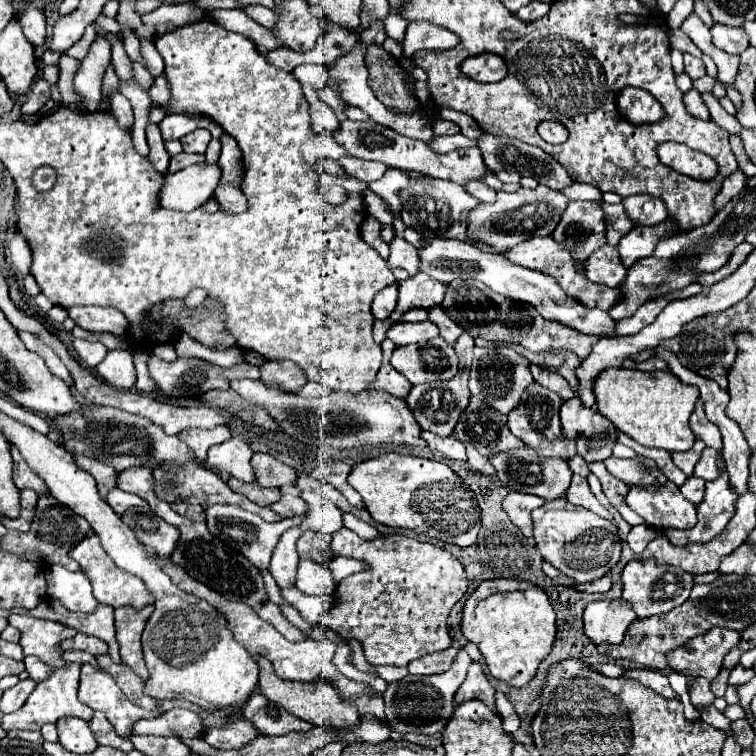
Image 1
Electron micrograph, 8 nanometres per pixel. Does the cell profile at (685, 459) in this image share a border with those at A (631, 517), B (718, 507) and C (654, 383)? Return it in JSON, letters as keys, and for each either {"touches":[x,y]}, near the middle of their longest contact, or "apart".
{"A":"apart","B":"apart","C":{"touches":[684,450]}}

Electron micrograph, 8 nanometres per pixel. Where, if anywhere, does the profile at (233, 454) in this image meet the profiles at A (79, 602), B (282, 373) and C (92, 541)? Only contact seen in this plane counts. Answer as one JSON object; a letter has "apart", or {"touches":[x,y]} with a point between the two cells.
{"A":"apart","B":"apart","C":"apart"}

